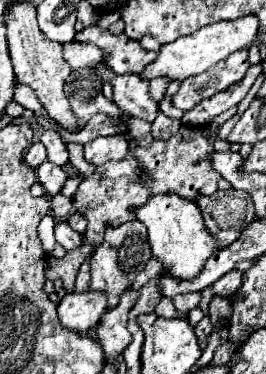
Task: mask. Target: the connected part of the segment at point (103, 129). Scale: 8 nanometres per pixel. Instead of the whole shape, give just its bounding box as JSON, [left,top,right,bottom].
[55,115,120,145]

